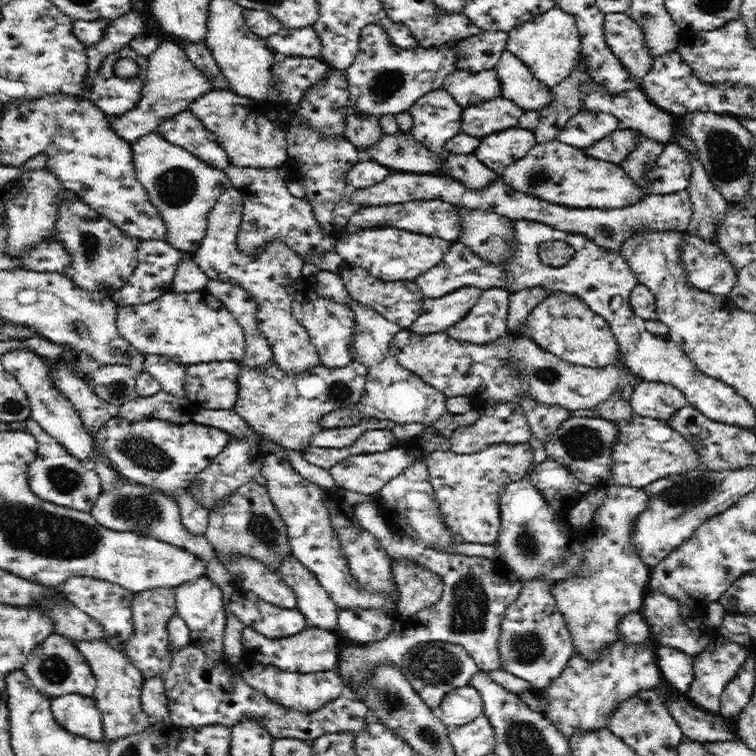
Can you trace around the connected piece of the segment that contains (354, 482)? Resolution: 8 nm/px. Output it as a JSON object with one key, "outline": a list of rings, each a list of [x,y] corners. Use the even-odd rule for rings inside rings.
{"outline":[[[396,448],[386,452],[352,455],[334,464],[329,468],[329,473],[336,488],[375,496],[390,478],[398,476],[416,458],[416,454],[406,455],[402,449]]]}

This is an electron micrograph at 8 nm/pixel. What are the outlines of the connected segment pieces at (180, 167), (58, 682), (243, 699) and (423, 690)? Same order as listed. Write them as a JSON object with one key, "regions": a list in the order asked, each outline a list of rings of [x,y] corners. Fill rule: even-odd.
{"regions":[[[[156,131],[131,143],[134,173],[142,184],[152,206],[164,223],[164,238],[174,248],[193,252],[206,234],[207,218],[219,196],[233,186],[224,171],[212,168],[184,148],[166,142]]],[[[56,633],[47,636],[34,647],[34,650],[30,651],[23,669],[27,672],[34,687],[44,696],[51,698],[70,693],[92,695],[97,685],[92,667],[77,643]]],[[[154,586],[132,591],[131,630],[125,644],[125,655],[140,669],[144,680],[156,674],[164,678],[170,716],[175,726],[222,725],[231,730],[242,721],[250,721],[260,725],[273,740],[290,738],[306,742],[341,729],[354,728],[354,733],[358,733],[363,728],[368,708],[368,703],[363,700],[352,702],[347,696],[338,695],[312,712],[286,708],[274,702],[264,691],[252,688],[235,664],[216,660],[192,645],[176,654],[170,652],[167,626],[169,620],[179,614],[176,591],[176,586]]],[[[430,641],[412,647],[403,661],[401,673],[404,675],[404,679],[410,683],[410,687],[416,691],[416,695],[426,703],[426,707],[439,717],[441,717],[440,706],[445,696],[457,688],[470,684],[476,675],[486,675],[513,693],[529,688],[526,681],[516,675],[508,674],[502,669],[485,670],[480,668],[472,655],[461,644],[452,642]]]]}

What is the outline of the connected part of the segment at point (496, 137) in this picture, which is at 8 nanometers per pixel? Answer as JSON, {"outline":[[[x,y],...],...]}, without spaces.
{"outline":[[[516,126],[485,136],[474,153],[488,168],[501,173],[537,144],[534,130]]]}

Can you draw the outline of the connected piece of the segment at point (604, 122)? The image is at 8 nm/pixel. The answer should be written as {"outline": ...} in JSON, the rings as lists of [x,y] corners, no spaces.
{"outline":[[[583,108],[569,118],[558,133],[557,139],[584,149],[612,134],[619,127],[621,124],[618,117],[611,112]]]}

